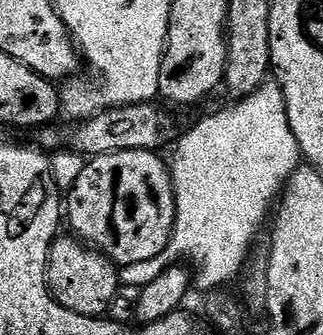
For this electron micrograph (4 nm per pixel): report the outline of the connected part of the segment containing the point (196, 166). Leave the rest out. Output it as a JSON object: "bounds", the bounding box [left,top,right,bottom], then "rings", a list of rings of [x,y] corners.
{"bounds":[120,81,302,293],"rings":[[[266,81],[247,99],[239,100],[235,107],[236,119],[204,119],[197,125],[196,131],[188,131],[181,139],[179,136],[175,140],[176,156],[170,159],[176,198],[176,220],[172,239],[168,248],[157,259],[142,261],[120,271],[120,282],[125,288],[139,289],[150,285],[164,272],[165,267],[187,261],[194,268],[195,286],[197,283],[202,292],[209,293],[223,288],[223,283],[230,282],[243,269],[256,230],[263,225],[268,210],[270,215],[288,178],[301,166],[302,156],[298,141],[290,129],[286,101],[279,83]]]}

